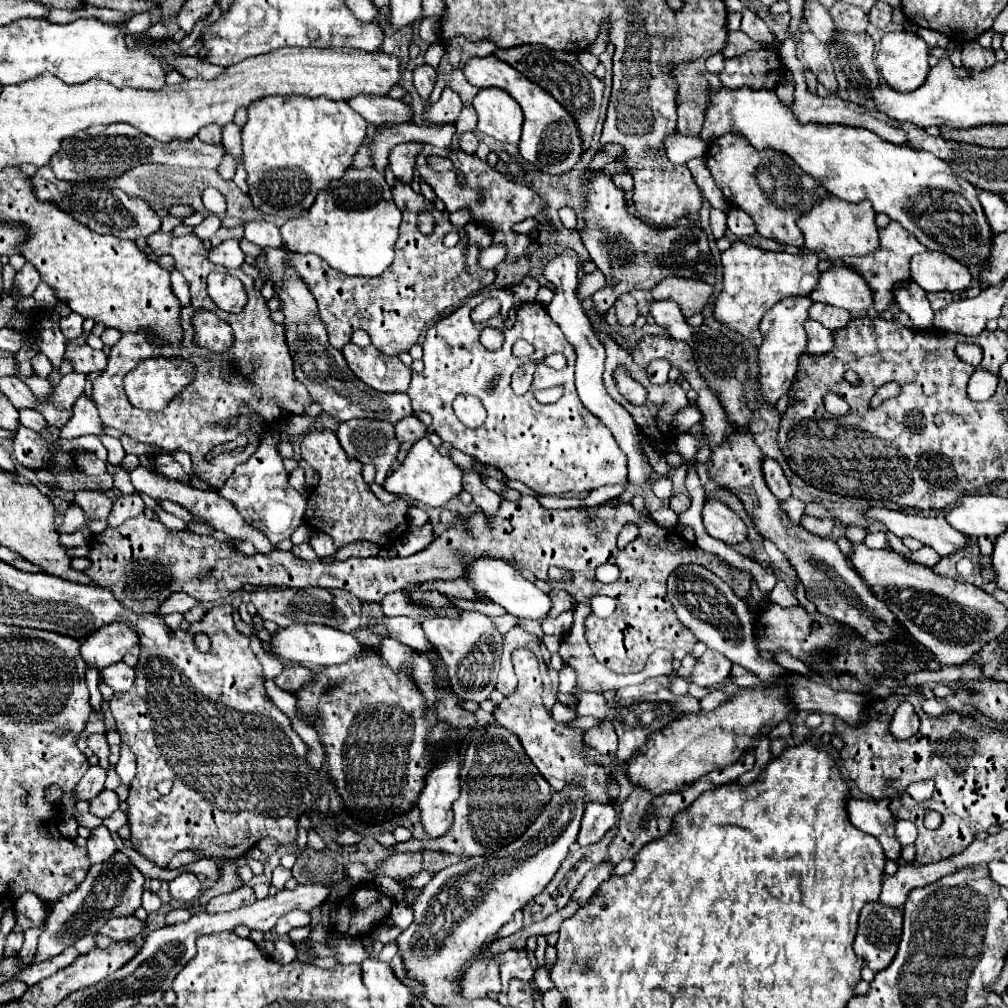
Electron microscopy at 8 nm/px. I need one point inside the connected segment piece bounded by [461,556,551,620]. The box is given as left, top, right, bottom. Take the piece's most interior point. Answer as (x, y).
(495, 579)

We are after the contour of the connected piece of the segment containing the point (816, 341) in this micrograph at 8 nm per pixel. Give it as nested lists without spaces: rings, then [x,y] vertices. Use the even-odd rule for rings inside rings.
[[[807,320],[805,324],[807,328],[807,352],[813,356],[821,356],[833,350],[835,342],[833,342],[833,332],[827,332],[827,328],[823,328],[823,324],[819,324],[817,320]]]

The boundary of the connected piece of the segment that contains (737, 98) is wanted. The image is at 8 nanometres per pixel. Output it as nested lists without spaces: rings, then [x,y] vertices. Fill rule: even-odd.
[[[709,90],[709,98],[713,106],[705,112],[705,130],[707,142],[723,136],[725,132],[741,132],[755,148],[775,148],[779,152],[789,154],[807,174],[811,174],[825,190],[833,196],[847,202],[869,200],[875,212],[887,214],[891,220],[899,222],[905,230],[909,230],[923,246],[935,252],[945,252],[951,258],[959,260],[963,266],[983,268],[989,264],[993,230],[987,222],[987,216],[979,204],[977,190],[957,176],[951,166],[931,152],[915,150],[905,144],[893,144],[879,138],[875,132],[865,128],[851,126],[823,126],[823,124],[799,124],[791,116],[791,108],[783,106],[779,96],[771,90]]]

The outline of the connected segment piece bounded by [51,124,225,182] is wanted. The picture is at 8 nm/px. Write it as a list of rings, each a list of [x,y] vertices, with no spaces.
[[[109,124],[107,132],[115,134],[99,134],[99,136],[89,136],[87,132],[79,132],[67,140],[67,150],[55,152],[51,158],[51,166],[55,176],[61,180],[71,180],[71,182],[83,182],[89,178],[95,178],[99,174],[99,180],[113,180],[127,170],[139,166],[139,164],[175,164],[175,166],[187,166],[187,168],[217,168],[217,164],[223,158],[223,146],[209,146],[197,140],[197,136],[189,140],[171,140],[167,144],[139,132],[137,128],[129,124]]]

